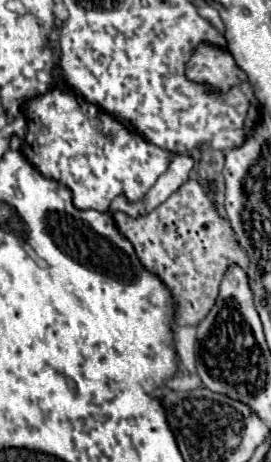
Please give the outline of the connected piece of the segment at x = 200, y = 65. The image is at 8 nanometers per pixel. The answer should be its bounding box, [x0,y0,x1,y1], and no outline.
[186,43,246,91]

